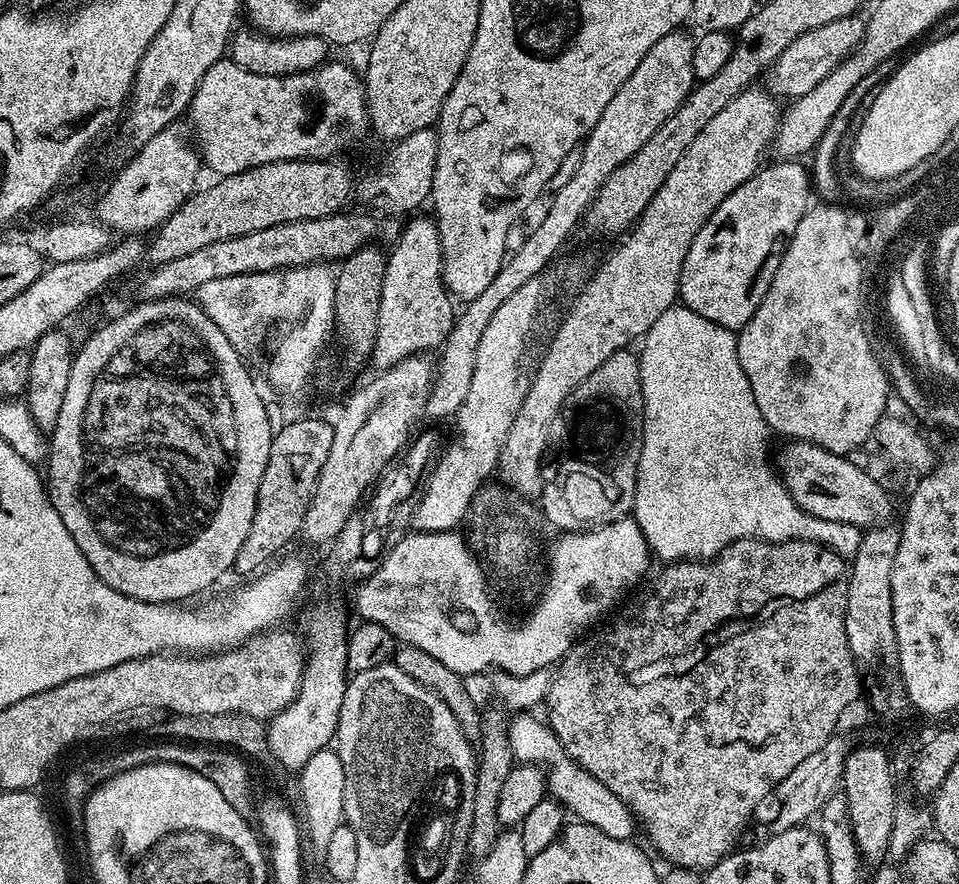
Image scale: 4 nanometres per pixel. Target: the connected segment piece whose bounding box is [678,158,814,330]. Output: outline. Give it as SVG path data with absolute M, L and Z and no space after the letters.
M792 158L776 163L780 164L761 167L755 176L742 182L738 190L731 192L720 203L702 230L698 230L694 242L690 242L690 250L686 250L686 262L682 262L679 303L723 328L739 330L746 326L746 322L750 322L750 318L754 318L754 310L758 310L762 298L766 298L766 290L770 290L770 282L774 282L778 262L782 262L782 254L787 250L798 222L802 222L808 213L808 199L814 196L810 172L805 165L804 168L800 165L803 163Z

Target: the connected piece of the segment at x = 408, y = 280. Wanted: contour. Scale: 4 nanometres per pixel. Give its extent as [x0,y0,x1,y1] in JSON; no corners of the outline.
[371,215,454,370]

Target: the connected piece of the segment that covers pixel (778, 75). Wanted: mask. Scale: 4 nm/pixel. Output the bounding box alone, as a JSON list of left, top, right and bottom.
[762,15,865,98]

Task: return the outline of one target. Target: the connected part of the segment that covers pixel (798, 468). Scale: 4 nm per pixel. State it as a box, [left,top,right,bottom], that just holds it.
[774,440,891,530]

